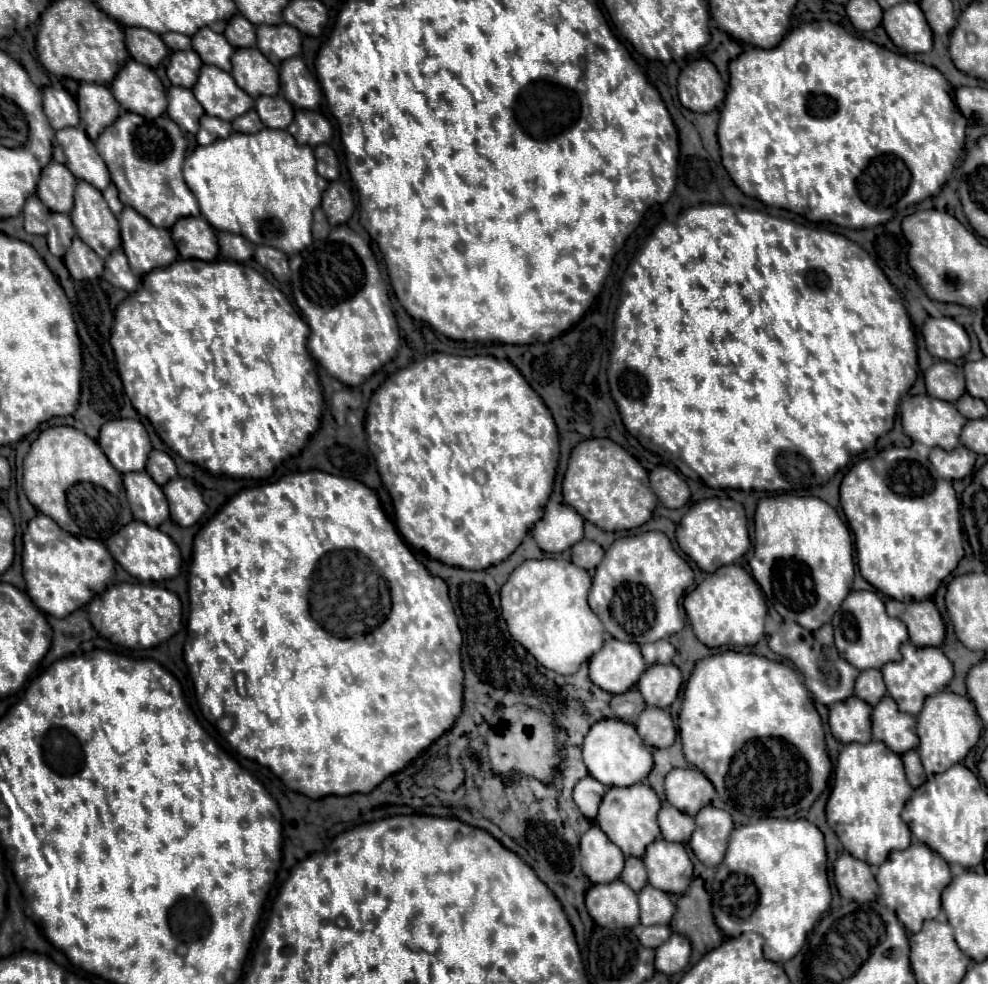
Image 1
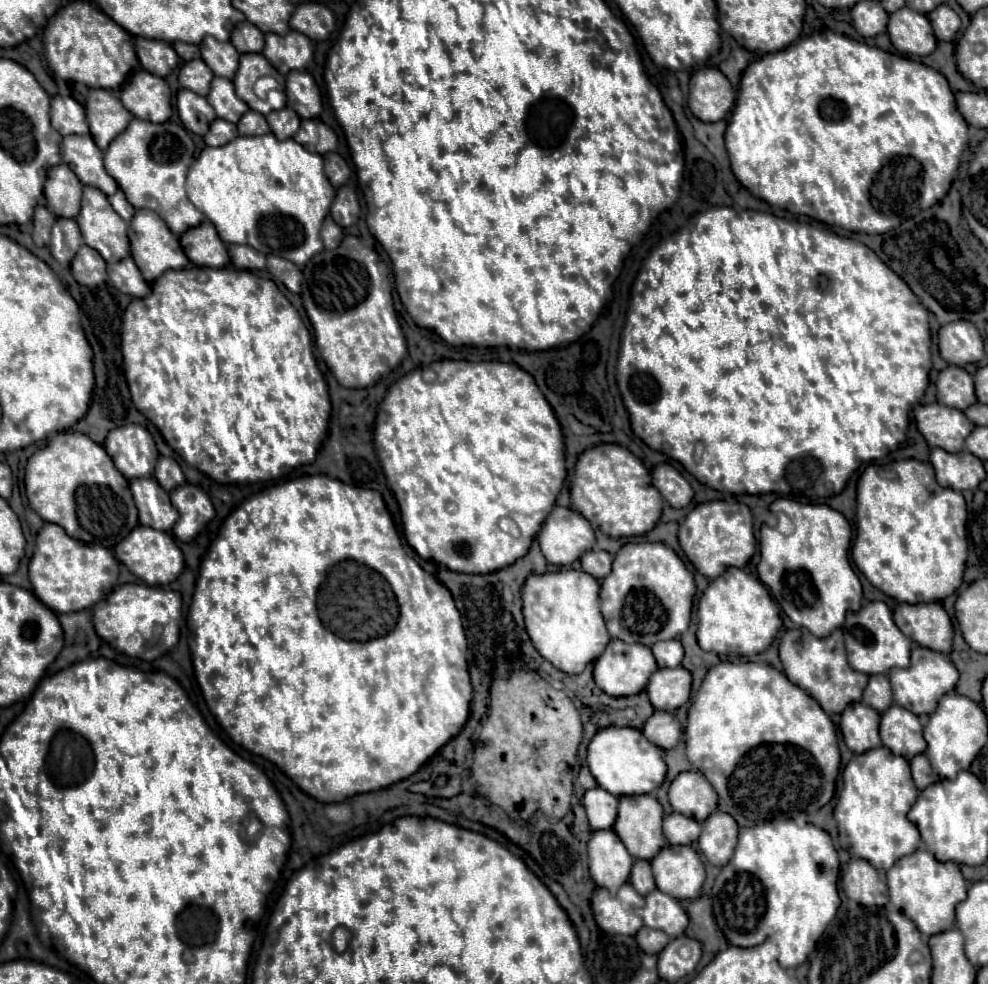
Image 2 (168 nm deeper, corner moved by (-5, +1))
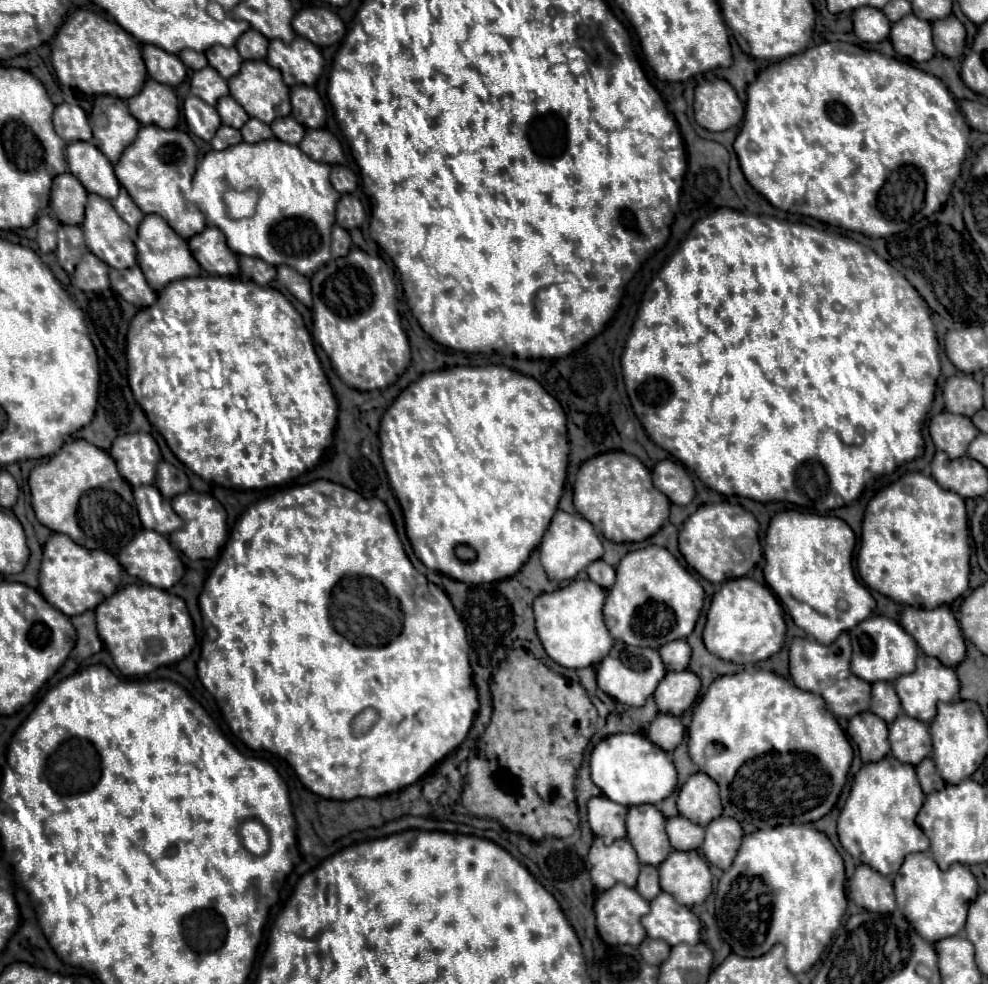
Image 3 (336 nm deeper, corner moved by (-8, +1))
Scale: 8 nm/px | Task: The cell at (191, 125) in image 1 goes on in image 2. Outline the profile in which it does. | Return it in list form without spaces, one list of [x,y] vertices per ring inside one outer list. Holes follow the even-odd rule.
[[[178,90],[178,100],[176,100],[176,108],[178,108],[178,116],[184,124],[186,130],[204,136],[212,124],[212,120],[216,118],[214,108],[208,104],[208,100],[200,94],[194,94],[192,90]]]

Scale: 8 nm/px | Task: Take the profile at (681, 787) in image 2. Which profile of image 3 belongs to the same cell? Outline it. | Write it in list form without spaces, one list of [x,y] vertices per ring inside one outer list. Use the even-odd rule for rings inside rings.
[[[703,772],[693,774],[679,790],[677,808],[681,816],[689,818],[691,822],[707,826],[713,818],[721,816],[721,798],[717,784]]]

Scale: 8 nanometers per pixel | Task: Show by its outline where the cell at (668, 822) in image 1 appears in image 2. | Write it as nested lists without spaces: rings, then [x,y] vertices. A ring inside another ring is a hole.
[[[672,812],[664,818],[664,834],[668,842],[674,844],[692,844],[698,840],[698,834],[702,832],[702,826],[694,822],[694,818],[688,818],[684,814]]]

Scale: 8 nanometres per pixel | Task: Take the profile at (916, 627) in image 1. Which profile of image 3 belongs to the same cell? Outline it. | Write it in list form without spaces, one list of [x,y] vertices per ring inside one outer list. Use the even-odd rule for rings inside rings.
[[[905,606],[899,624],[905,628],[905,632],[909,632],[915,638],[915,642],[927,656],[935,656],[945,666],[951,666],[951,668],[955,668],[957,664],[963,662],[967,648],[965,648],[965,640],[959,630],[959,624],[949,606],[939,606],[935,610],[921,610],[921,608]]]

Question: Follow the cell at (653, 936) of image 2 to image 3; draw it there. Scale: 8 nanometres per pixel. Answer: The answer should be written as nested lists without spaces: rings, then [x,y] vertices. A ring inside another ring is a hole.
[[[645,938],[639,946],[639,952],[643,956],[643,960],[647,964],[653,964],[653,966],[659,966],[661,962],[665,962],[665,958],[669,956],[669,944],[667,942],[661,942],[661,940],[653,940],[653,938]]]

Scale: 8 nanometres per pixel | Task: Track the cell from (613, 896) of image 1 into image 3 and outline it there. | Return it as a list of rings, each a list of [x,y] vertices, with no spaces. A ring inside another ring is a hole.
[[[619,882],[617,886],[601,892],[599,898],[595,900],[597,932],[603,938],[603,942],[609,946],[623,946],[623,944],[639,946],[645,938],[645,928],[641,926],[641,916],[645,916],[647,912],[649,912],[649,902],[645,902],[645,898],[641,898],[641,894],[637,894],[635,888],[629,888]]]

